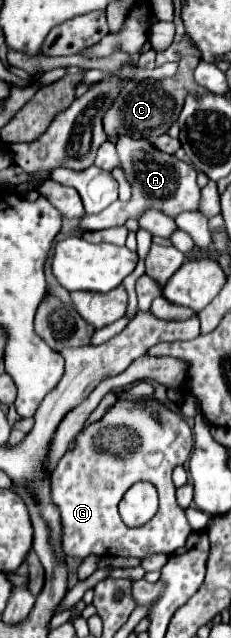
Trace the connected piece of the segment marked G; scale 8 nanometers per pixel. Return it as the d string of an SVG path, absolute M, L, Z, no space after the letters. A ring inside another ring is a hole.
M118 401L98 423L92 423L86 427L76 441L74 451L68 451L56 471L50 477L50 497L52 503L60 511L62 521L62 549L70 557L148 557L152 553L172 553L180 547L184 547L188 535L192 533L192 527L184 515L184 509L176 503L174 497L174 483L172 483L172 471L178 465L184 465L188 461L188 455L192 451L192 431L188 423L182 419L180 413L170 411L158 401L136 401L140 407L136 411L128 411L128 401ZM152 411L160 411L160 421L152 419ZM136 481L150 481L156 489L160 489L160 509L158 513L142 527L128 527L120 515L118 515L118 503L122 495L132 487Z

